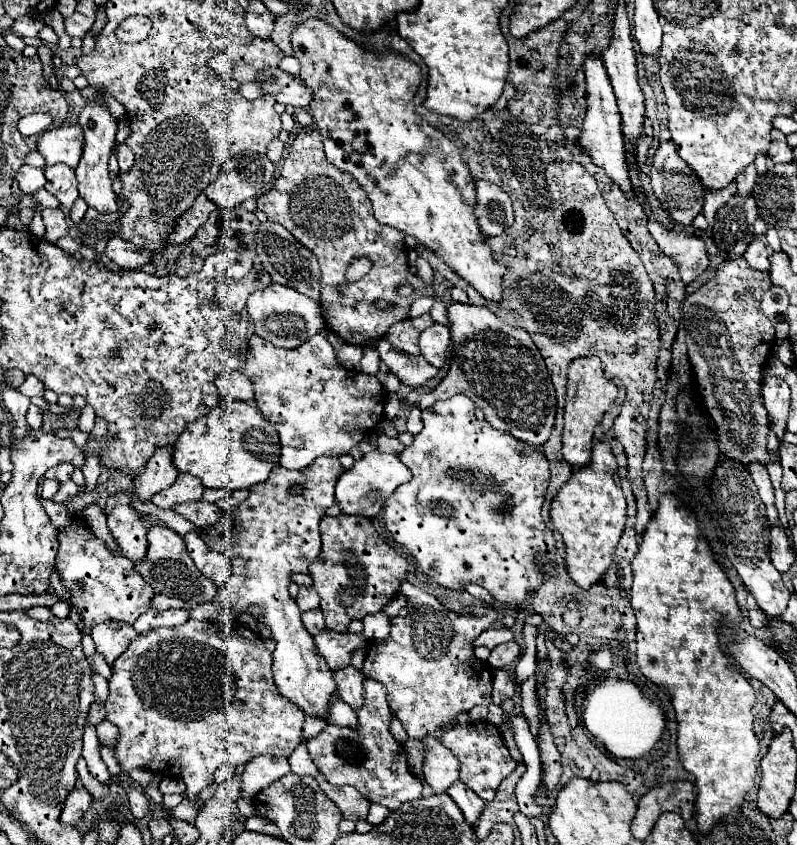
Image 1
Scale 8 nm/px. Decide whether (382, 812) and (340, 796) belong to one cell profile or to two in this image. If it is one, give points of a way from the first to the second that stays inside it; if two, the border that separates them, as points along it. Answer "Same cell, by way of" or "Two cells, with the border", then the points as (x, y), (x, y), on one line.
Two cells, with the border (367, 820), (370, 811), (370, 806), (372, 804)

